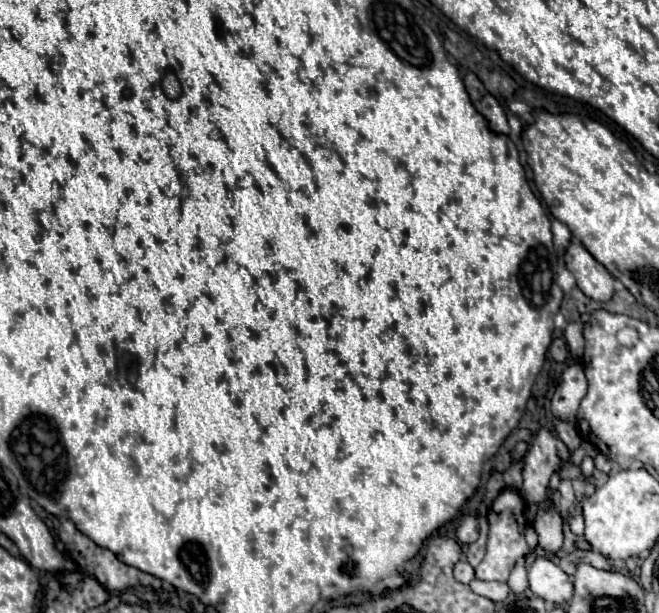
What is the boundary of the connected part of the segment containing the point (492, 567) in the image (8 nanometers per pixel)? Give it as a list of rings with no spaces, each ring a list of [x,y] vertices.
[[[504,488],[492,502],[488,510],[488,522],[490,522],[490,534],[488,534],[488,550],[484,560],[476,566],[476,578],[478,580],[496,580],[496,582],[506,582],[510,572],[514,570],[516,562],[520,558],[528,558],[532,554],[526,538],[524,538],[524,528],[526,528],[526,500],[522,494],[514,488]]]

